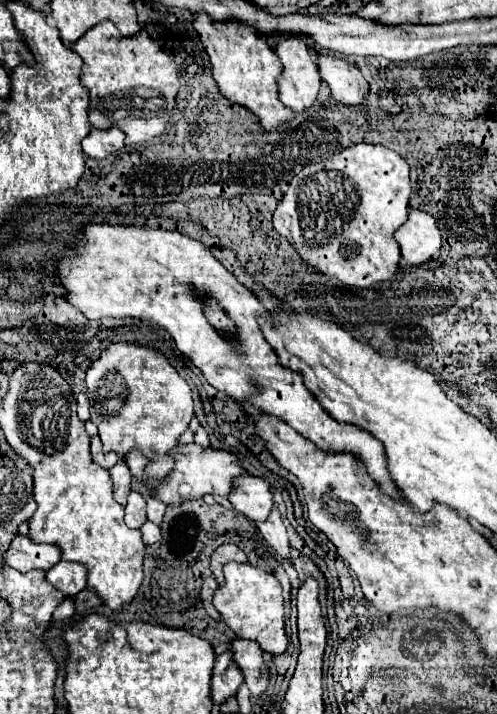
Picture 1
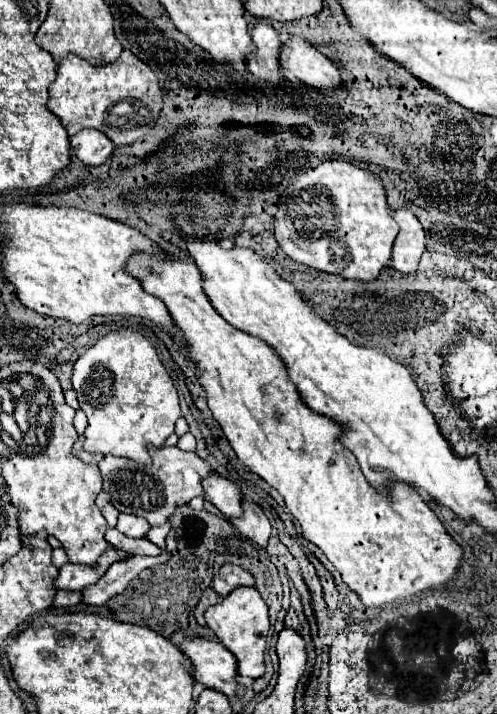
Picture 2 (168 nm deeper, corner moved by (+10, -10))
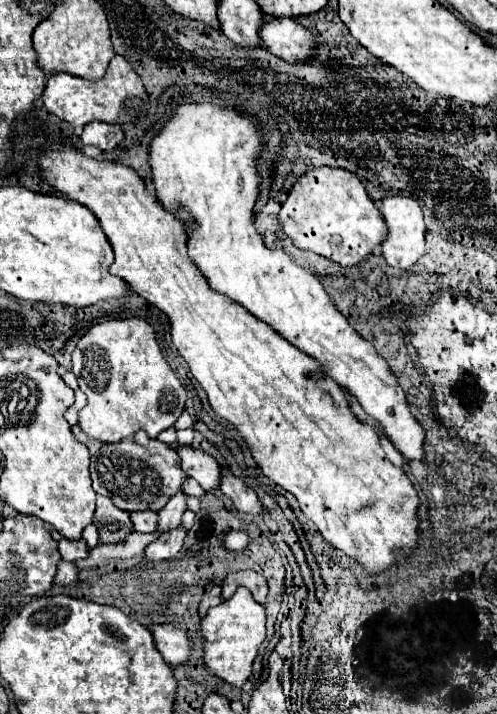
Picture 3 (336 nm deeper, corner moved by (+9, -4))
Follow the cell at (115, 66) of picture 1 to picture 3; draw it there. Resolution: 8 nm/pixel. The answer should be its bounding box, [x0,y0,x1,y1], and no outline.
[41,55,149,127]

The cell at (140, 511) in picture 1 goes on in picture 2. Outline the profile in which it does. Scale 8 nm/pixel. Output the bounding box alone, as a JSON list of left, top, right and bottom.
[116,513,150,537]

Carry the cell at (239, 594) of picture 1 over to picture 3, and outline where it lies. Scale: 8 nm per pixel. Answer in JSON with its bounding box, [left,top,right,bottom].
[201,589,265,687]

